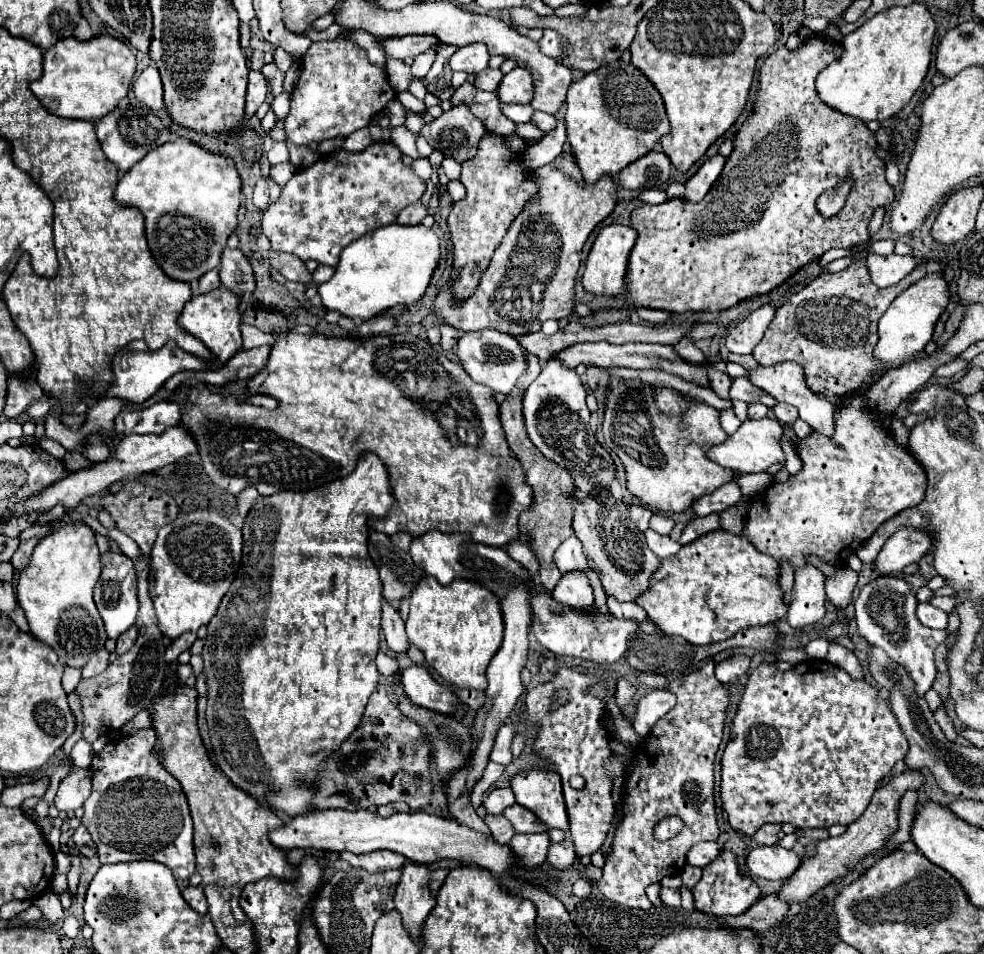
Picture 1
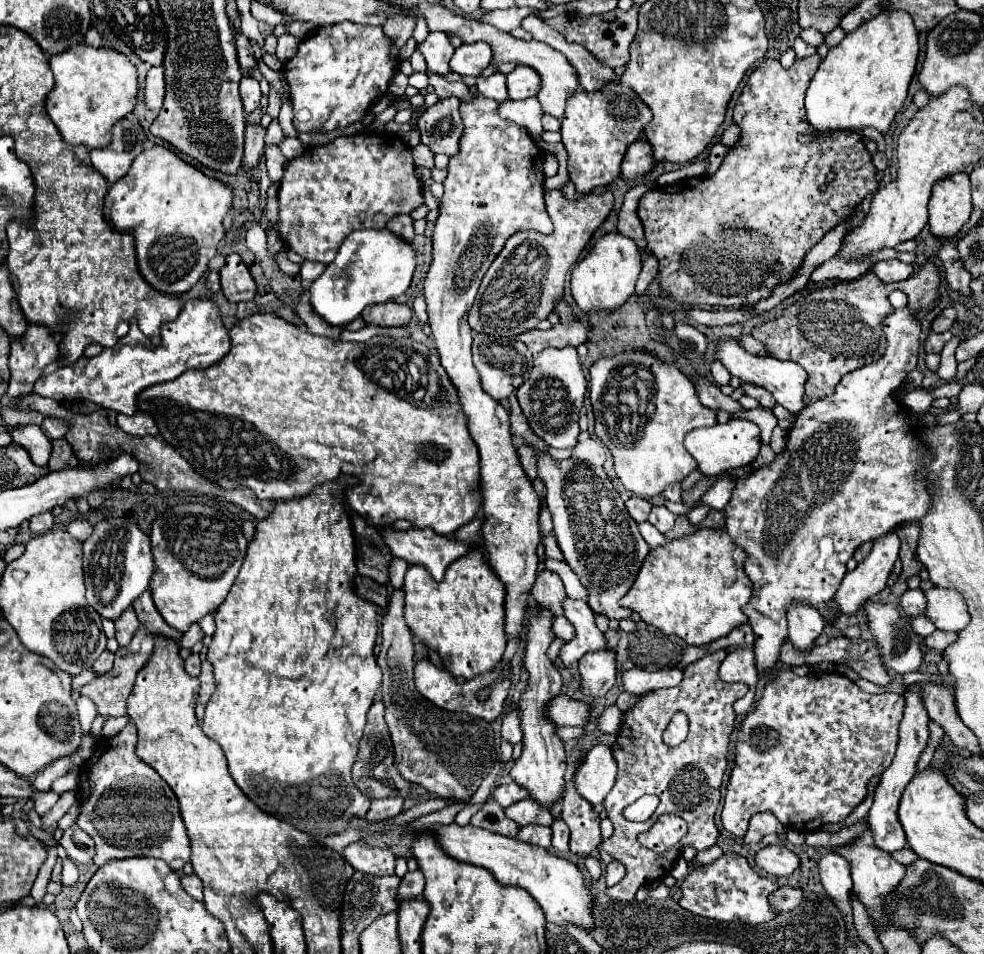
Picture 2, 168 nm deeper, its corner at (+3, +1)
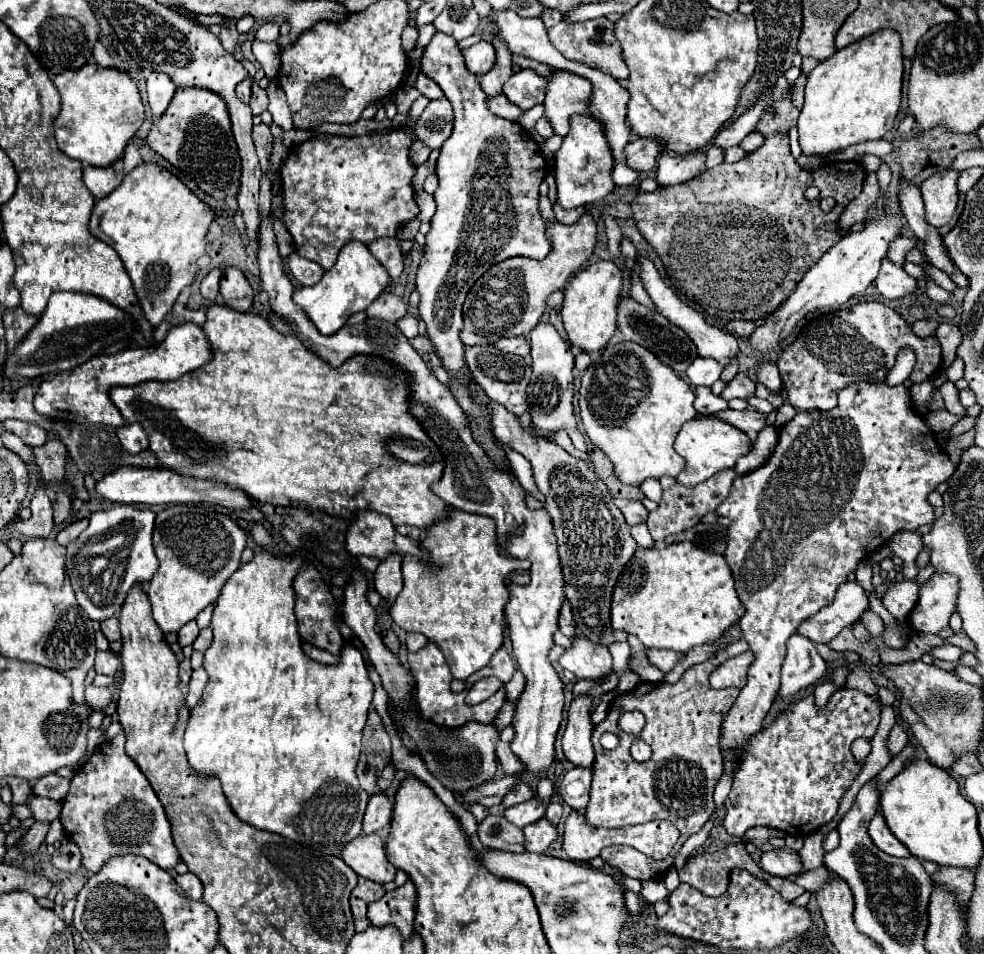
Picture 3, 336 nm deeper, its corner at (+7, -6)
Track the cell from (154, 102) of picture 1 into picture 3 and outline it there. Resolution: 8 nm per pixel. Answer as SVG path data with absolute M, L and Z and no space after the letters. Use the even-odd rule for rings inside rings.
M154 71L146 79L146 91L148 91L148 103L150 103L154 117L160 117L168 109L172 97L176 93L176 85L170 81L170 77L166 73Z

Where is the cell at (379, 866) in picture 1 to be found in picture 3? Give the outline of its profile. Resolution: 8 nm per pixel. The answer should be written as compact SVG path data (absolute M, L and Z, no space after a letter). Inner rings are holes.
M376 833L360 835L354 841L350 841L342 851L342 861L348 867L352 867L356 875L380 885L394 881L396 875L396 869L384 855L384 843Z

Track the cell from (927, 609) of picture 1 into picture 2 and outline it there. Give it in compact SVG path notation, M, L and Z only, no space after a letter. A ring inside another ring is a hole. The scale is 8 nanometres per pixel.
M918 588L918 590L906 590L902 594L902 602L900 602L900 608L908 614L908 616L924 616L926 614L926 598L924 598L924 592Z

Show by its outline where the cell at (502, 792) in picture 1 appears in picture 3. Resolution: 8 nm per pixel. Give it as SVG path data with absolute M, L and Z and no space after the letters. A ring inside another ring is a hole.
M520 781L518 785L514 785L514 787L508 791L508 795L504 797L502 805L504 805L504 807L512 807L512 805L524 803L524 801L528 801L528 799L532 799L532 797L534 797L534 791L530 789L530 785L524 783L524 781Z

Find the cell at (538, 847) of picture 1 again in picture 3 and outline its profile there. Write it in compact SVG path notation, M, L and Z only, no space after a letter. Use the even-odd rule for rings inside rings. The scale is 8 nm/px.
M538 819L534 825L526 825L522 831L526 835L526 851L534 853L544 853L546 847L558 837L556 825L552 825L548 819Z

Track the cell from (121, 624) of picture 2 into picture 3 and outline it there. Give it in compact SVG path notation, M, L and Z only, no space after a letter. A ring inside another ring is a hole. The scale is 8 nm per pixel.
M110 617L110 619L102 621L100 625L102 625L102 633L106 635L108 641L120 641L120 623L118 623L118 617Z

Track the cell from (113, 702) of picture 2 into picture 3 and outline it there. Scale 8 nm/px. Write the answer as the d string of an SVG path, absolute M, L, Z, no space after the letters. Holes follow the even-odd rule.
M94 685L86 687L86 703L92 709L106 707L110 703L110 697L112 697L112 691L108 687L94 687Z

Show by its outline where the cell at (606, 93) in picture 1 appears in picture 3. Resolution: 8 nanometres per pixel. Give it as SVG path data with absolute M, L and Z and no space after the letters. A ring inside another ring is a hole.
M576 117L570 121L570 133L564 137L560 151L554 157L554 177L558 189L558 203L564 209L576 209L602 201L612 189L614 181L610 177L614 159L606 149L606 137L602 137L602 125L592 117Z

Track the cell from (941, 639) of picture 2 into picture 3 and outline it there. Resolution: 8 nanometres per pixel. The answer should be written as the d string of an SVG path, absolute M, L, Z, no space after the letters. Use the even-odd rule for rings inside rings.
M942 645L942 647L936 647L936 649L932 649L930 651L930 655L934 657L934 659L942 659L942 661L958 661L960 659L960 655L962 655L962 649L960 647L954 647L954 645Z

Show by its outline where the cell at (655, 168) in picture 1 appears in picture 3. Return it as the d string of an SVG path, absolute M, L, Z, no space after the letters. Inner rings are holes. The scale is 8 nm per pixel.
M636 139L626 145L626 165L636 171L650 171L656 165L658 155L662 153L662 143L658 139Z

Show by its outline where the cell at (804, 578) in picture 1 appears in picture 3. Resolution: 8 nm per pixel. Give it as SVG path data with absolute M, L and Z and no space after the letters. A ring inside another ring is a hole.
M798 635L790 637L788 653L782 663L782 683L776 693L776 699L792 699L798 691L822 681L826 677L826 671L826 661L818 655L810 639Z

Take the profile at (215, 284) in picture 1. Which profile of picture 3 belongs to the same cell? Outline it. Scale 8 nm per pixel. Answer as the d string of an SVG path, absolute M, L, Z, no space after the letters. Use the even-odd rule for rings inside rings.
M212 269L200 283L200 293L204 299L210 299L214 301L218 297L218 283L220 283L220 277L222 277L222 271L220 269Z

